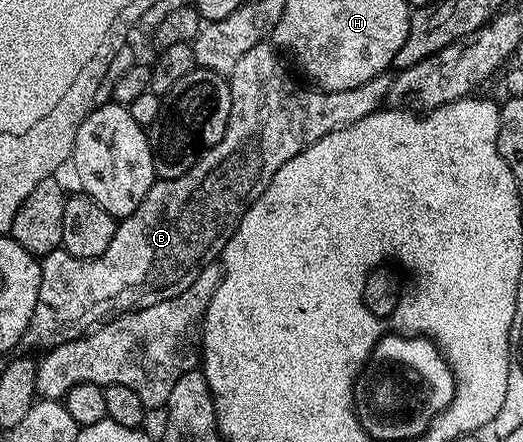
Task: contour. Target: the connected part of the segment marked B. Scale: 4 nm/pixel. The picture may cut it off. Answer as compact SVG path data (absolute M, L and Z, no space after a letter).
M268 41L254 45L250 53L245 53L238 60L238 65L234 65L231 75L227 76L232 104L222 141L208 148L191 169L182 173L182 177L157 179L138 205L138 209L117 222L114 241L110 241L110 246L106 253L102 253L102 257L79 259L63 249L57 249L39 260L41 285L38 288L38 301L32 320L23 335L24 347L26 345L51 349L81 339L89 331L115 319L125 311L149 307L158 301L178 297L178 293L190 289L190 285L194 285L194 281L209 262L208 254L212 250L216 250L216 253L223 252L229 237L248 212L248 206L264 198L274 173L278 173L278 169L286 165L286 161L290 161L310 145L322 141L326 133L334 133L346 125L354 125L354 121L362 121L362 117L370 117L375 111L381 110L392 84L393 76L385 73L354 89L321 91L315 86L305 85L295 74L292 76L284 68L283 62L285 60L278 54L277 48Z

